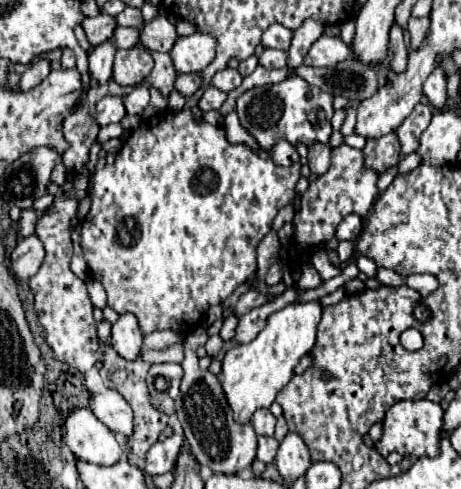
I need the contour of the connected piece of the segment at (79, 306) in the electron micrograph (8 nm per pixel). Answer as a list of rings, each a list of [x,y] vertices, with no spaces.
[[[72,176],[62,186],[54,182],[48,184],[48,194],[54,196],[54,202],[38,218],[34,232],[42,240],[46,256],[40,270],[28,280],[28,286],[34,294],[34,312],[38,316],[40,326],[44,328],[46,342],[50,344],[54,356],[60,362],[66,362],[86,374],[98,362],[100,346],[96,334],[96,320],[92,314],[94,306],[86,292],[86,282],[70,270],[70,260],[74,252],[70,238],[70,220],[76,218],[78,208],[78,200],[72,196]]]

